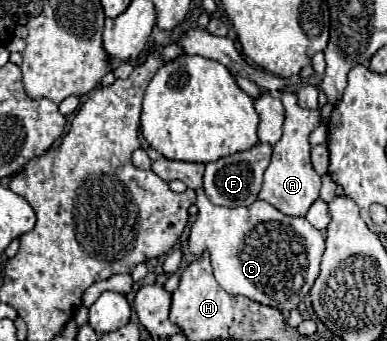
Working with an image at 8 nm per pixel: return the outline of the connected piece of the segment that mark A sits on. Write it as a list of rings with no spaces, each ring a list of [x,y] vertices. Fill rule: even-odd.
[[[285,91],[281,95],[281,101],[285,105],[285,123],[283,123],[283,137],[273,145],[273,159],[267,167],[267,173],[263,177],[263,187],[259,191],[259,199],[267,201],[275,209],[279,209],[285,215],[293,217],[305,217],[309,207],[319,199],[319,187],[321,177],[315,173],[311,161],[309,161],[309,133],[321,123],[317,111],[301,109],[297,105],[297,97],[291,91]]]

